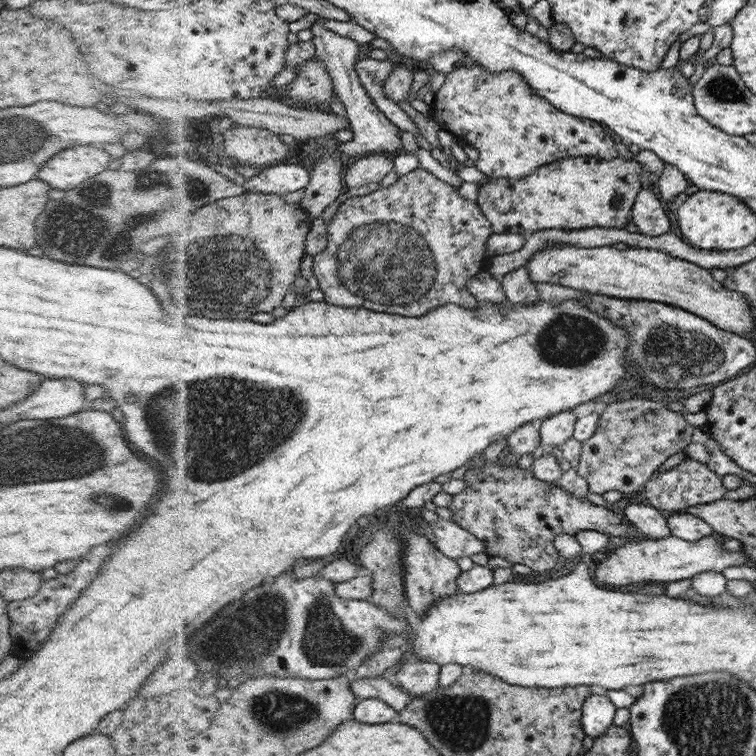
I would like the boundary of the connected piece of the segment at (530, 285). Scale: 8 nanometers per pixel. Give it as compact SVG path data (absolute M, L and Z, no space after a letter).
M521 266L500 278L505 298L513 304L532 304L538 300L535 282L530 280L528 269Z

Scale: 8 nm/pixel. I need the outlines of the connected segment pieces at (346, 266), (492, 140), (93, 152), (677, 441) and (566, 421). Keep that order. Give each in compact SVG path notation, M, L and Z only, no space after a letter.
M417 168L414 172L402 176L397 183L389 187L381 187L373 193L354 196L344 199L335 219L329 224L329 245L328 248L315 257L314 274L319 279L320 288L325 294L325 300L330 304L338 306L368 307L376 312L390 312L390 314L402 314L402 316L424 316L426 312L454 303L464 308L476 308L478 298L470 294L467 287L467 280L475 274L480 273L486 258L486 245L492 236L492 226L486 214L480 212L477 201L471 201L460 195L458 189L452 187L448 182L438 179L424 168Z
M468 60L446 74L445 83L435 92L429 112L438 125L454 134L462 145L468 144L478 150L474 166L492 179L522 179L538 167L568 157L598 156L606 160L618 157L618 150L604 126L594 120L562 113L551 101L536 93L519 72L513 70L488 72L482 64Z
M89 144L82 146L69 146L62 152L57 152L42 168L38 171L37 178L48 183L51 188L68 191L88 178L92 178L109 168L111 156L103 146Z
M628 399L610 403L599 415L596 432L581 443L580 461L576 470L579 476L586 479L591 493L602 496L610 491L626 495L636 493L648 483L664 461L694 441L694 430L695 427L686 421L685 414L668 409L668 403L655 402L651 399Z
M574 410L564 411L550 416L537 423L540 435L540 444L544 446L544 453L550 455L552 450L561 446L573 436L576 415Z

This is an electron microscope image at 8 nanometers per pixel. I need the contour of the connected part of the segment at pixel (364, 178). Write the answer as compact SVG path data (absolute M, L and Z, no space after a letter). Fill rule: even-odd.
M372 153L358 158L345 173L346 188L356 188L384 180L396 168L396 154Z

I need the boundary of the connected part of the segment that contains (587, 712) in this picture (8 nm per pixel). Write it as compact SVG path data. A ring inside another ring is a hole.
M593 692L583 704L583 727L592 739L604 735L613 725L616 707L600 692Z

